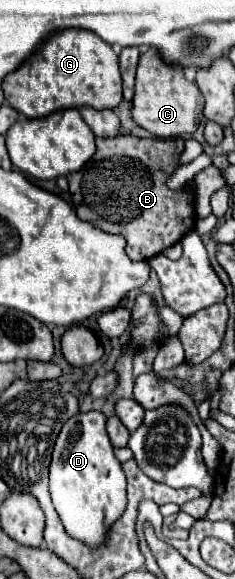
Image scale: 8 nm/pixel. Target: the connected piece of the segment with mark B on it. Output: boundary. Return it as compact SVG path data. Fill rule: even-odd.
M112 137L96 139L96 153L92 159L76 173L68 175L72 205L80 219L94 223L102 231L122 235L128 243L128 257L134 261L146 261L166 247L178 243L186 233L196 227L194 215L194 193L184 187L180 191L170 191L166 187L168 177L178 167L178 157L184 149L182 139L138 139L138 137Z

